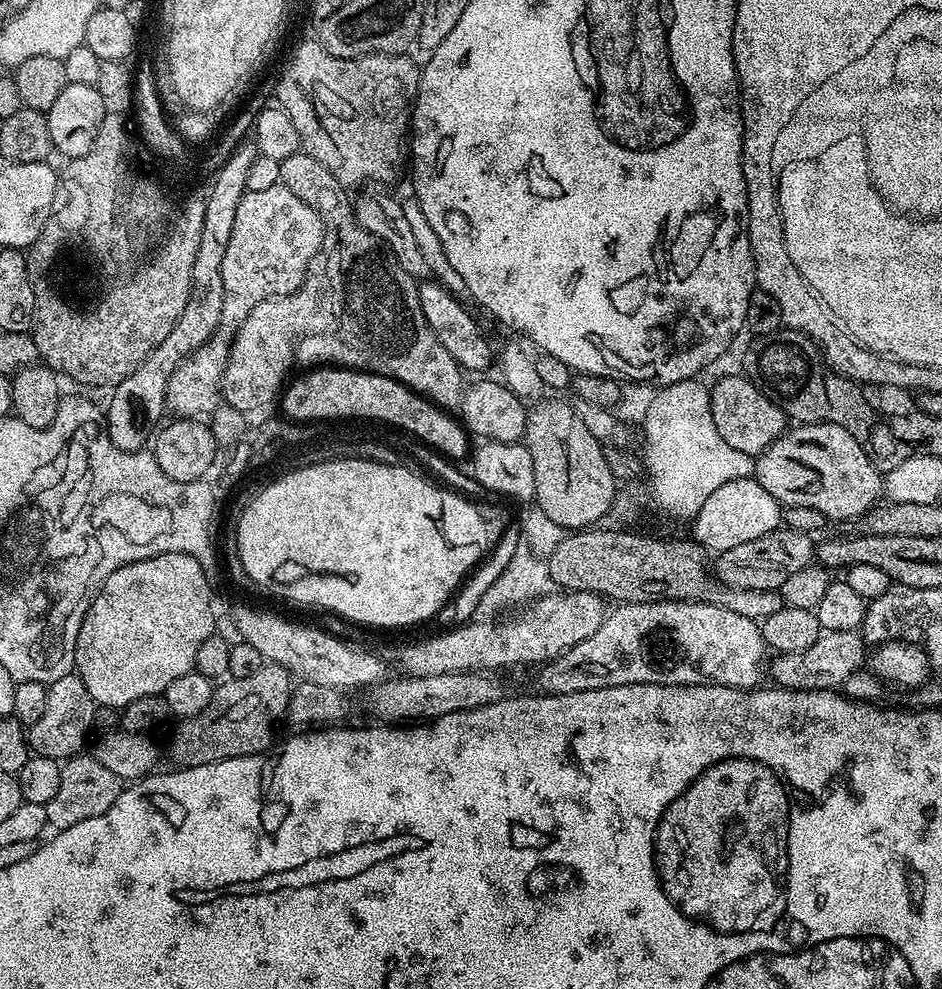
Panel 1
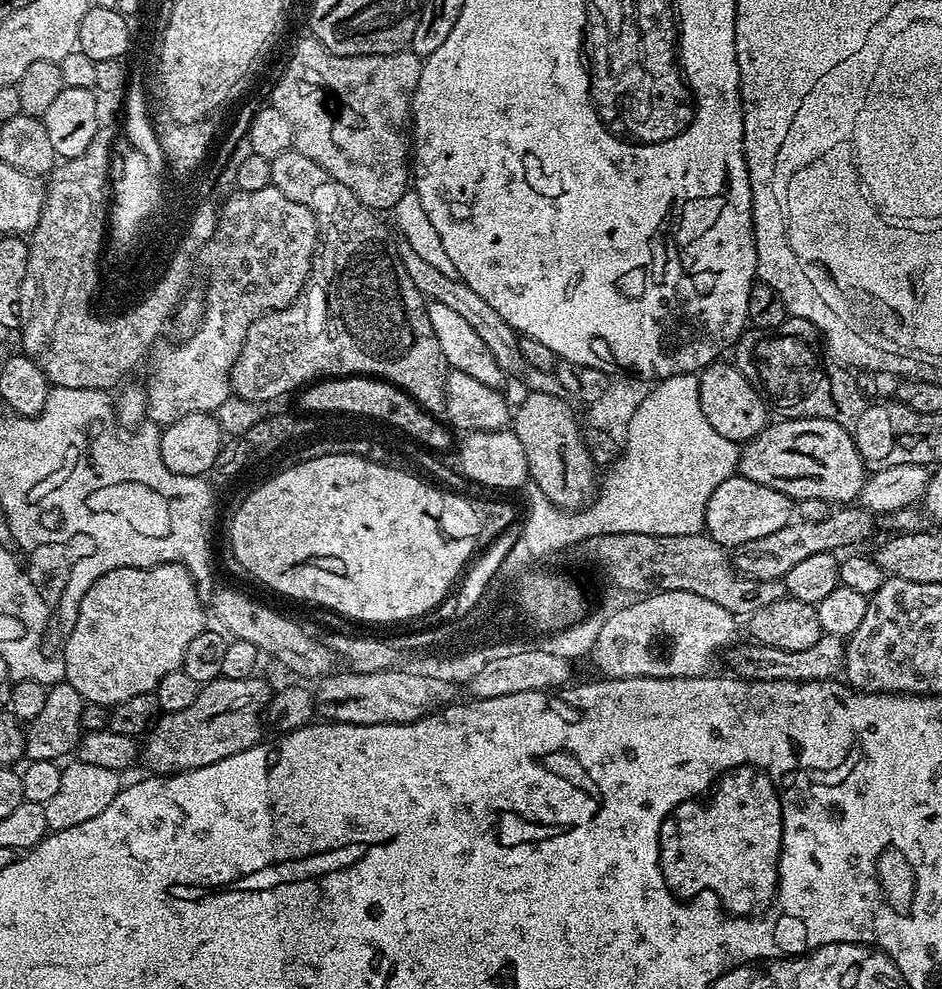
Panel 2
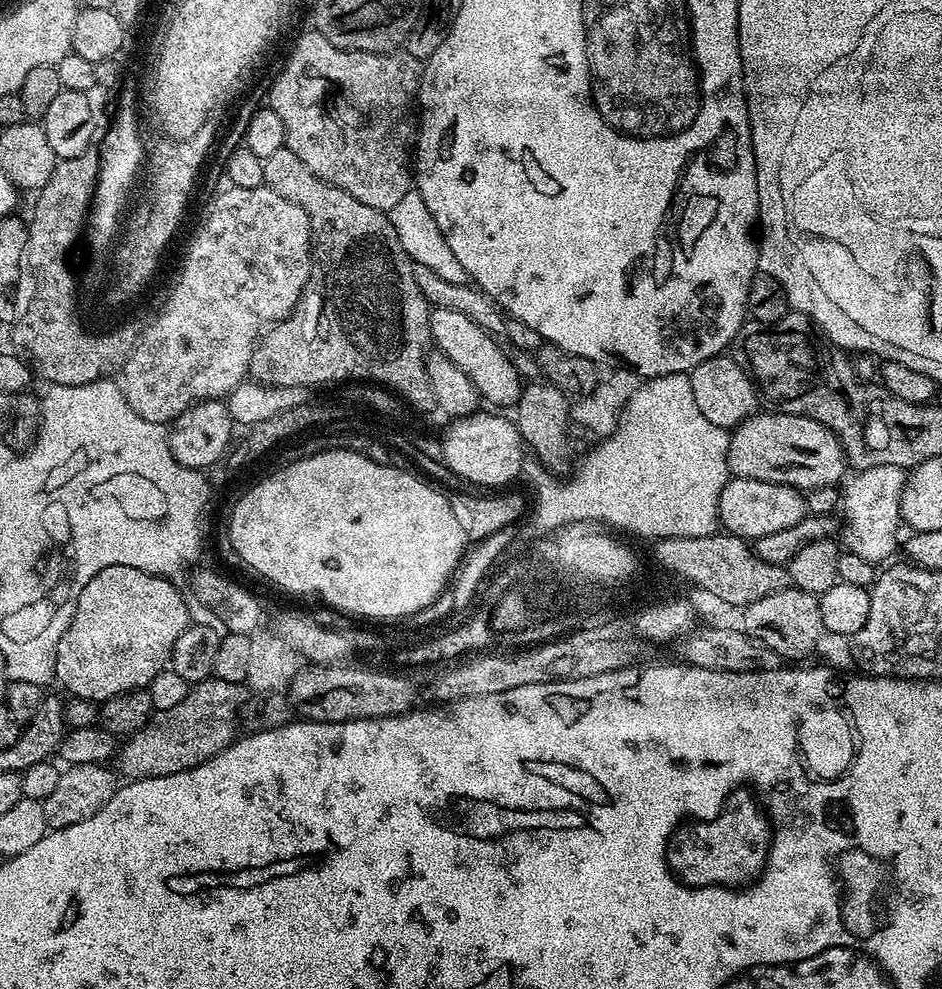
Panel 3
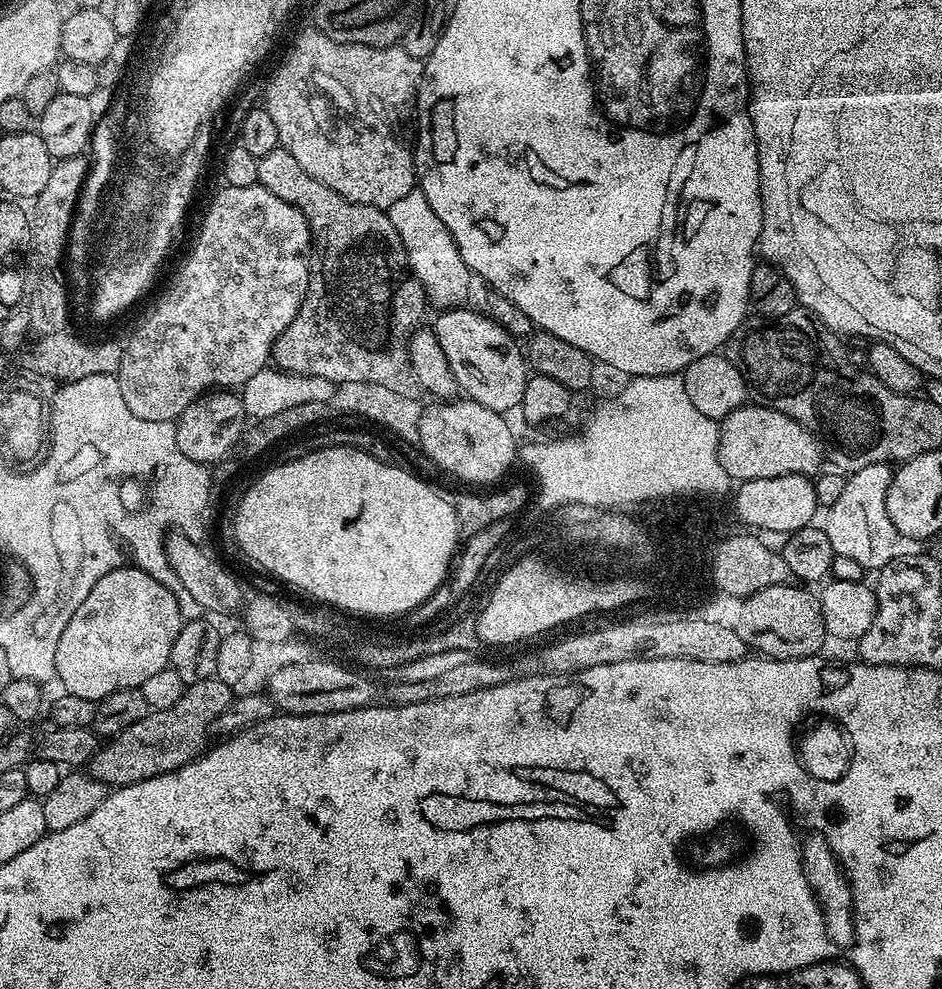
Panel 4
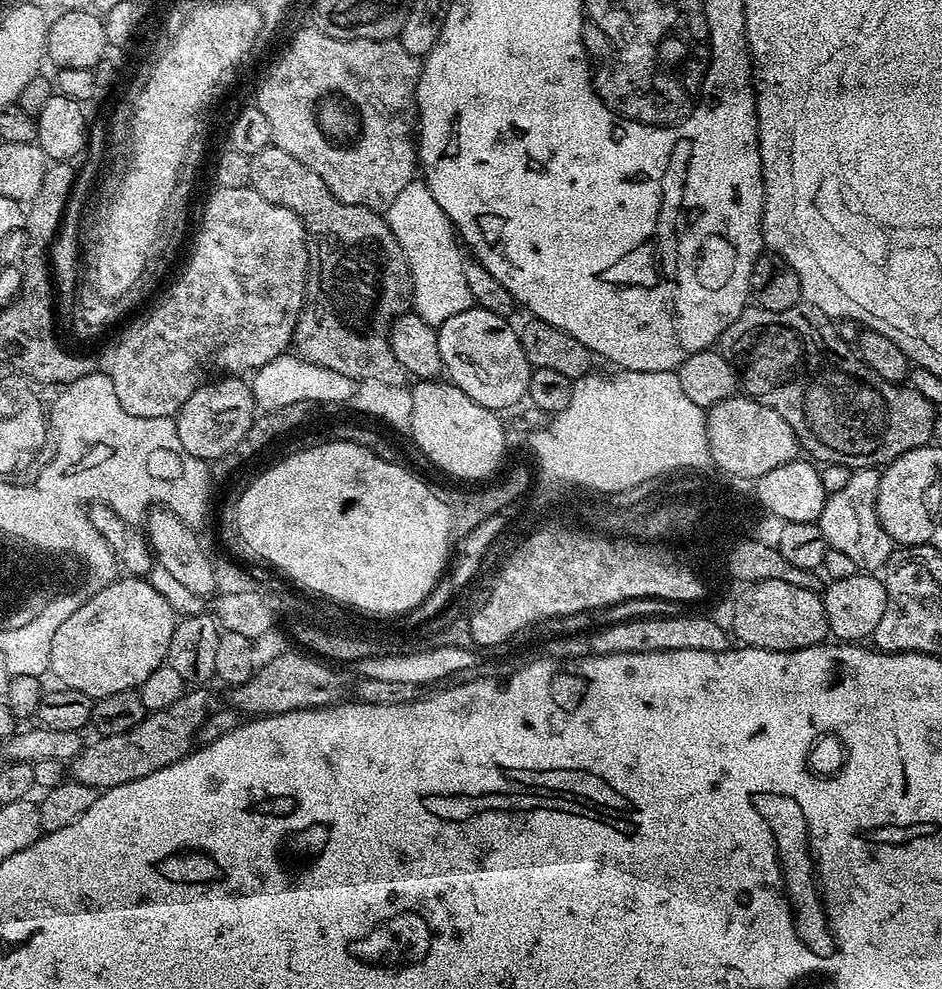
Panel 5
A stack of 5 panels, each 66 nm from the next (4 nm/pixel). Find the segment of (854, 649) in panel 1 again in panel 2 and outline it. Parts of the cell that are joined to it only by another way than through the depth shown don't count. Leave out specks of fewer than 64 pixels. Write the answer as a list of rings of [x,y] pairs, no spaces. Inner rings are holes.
[[[821,635],[814,646],[806,650],[778,650],[778,646],[766,646],[755,642],[737,643],[731,649],[731,671],[745,680],[762,682],[810,682],[811,680],[830,680],[841,675],[844,667],[846,644],[839,636]]]

